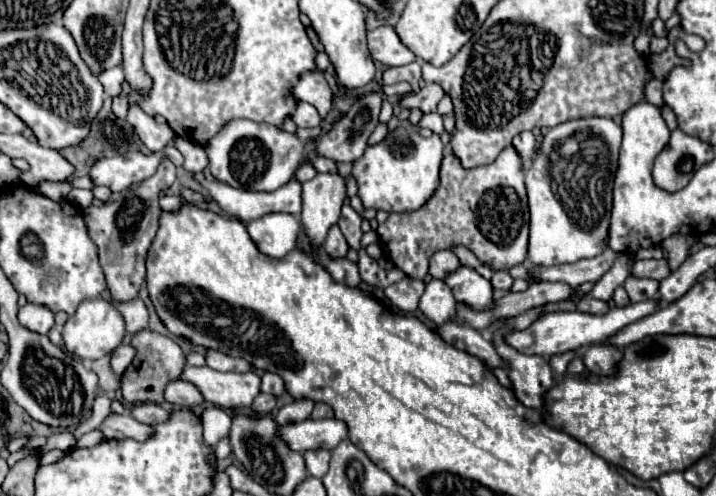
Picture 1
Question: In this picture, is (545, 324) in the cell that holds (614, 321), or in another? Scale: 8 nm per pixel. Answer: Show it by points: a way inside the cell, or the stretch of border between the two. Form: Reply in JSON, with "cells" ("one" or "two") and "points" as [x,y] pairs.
{"cells":"one","points":[[606,326],[591,322]]}

